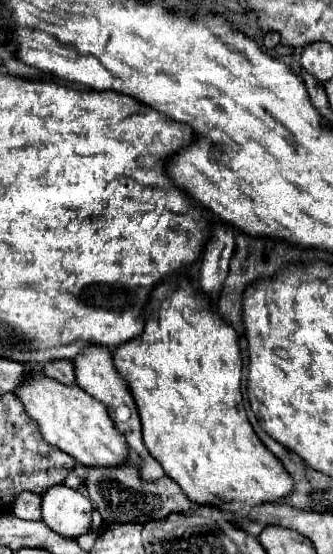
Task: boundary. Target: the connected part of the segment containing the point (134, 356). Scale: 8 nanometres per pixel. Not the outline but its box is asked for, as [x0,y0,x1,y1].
[112,274,292,514]

